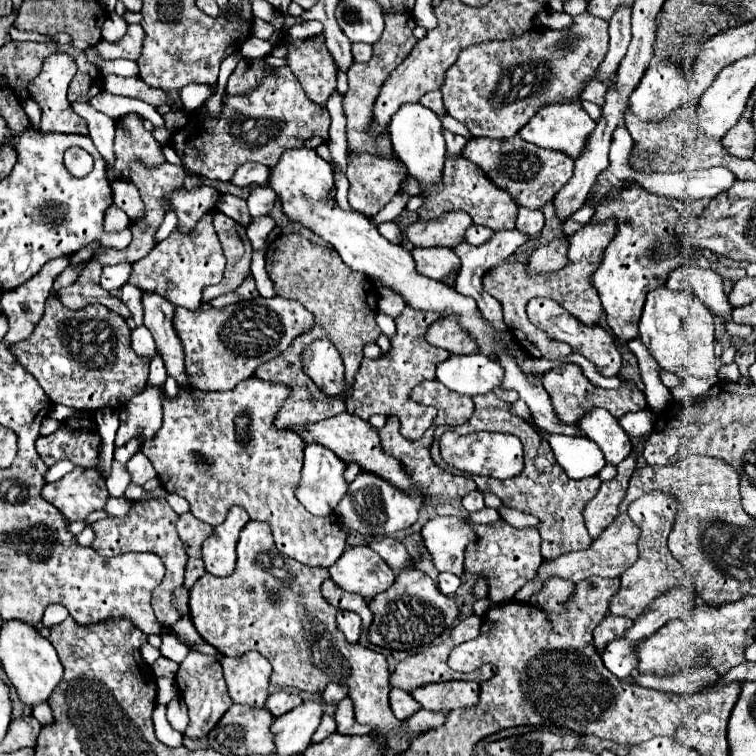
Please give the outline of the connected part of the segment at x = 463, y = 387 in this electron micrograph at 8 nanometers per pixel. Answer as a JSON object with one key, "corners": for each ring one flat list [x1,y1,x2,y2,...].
{"corners":[[479,353,451,355,437,367,437,379,461,395,483,395,503,381,503,367]]}

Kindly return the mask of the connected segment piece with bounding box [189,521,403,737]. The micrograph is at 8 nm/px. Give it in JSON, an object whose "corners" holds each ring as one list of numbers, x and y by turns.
{"corners":[[249,521,239,537,237,543,237,569,229,577,215,577,205,573,193,587,191,587,191,621,197,633,213,647,217,647,225,657,239,657,247,651,259,651,267,661,273,665,271,685,279,687,295,687,297,691,319,693,325,689,329,681,347,685,349,697,355,709,355,721,361,725,373,727,373,733,387,737,389,733,397,733,403,725,389,705,389,665,387,659,367,649,359,643,347,643,341,637,341,631,335,627,335,613,337,609,329,605,321,597,321,583,329,579,329,569,325,567,309,567,293,561,291,557,281,555,275,549,273,533,267,523]]}

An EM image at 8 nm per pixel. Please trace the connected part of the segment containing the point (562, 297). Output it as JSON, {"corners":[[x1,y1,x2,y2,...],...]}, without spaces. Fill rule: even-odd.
{"corners":[[587,223,585,227,575,231,573,235,565,237,569,243,569,249,567,249,567,265,563,269,549,271,549,273,531,273,527,263,507,259,503,265,499,265,483,275,483,291,493,295,501,303,503,313,505,313,505,325,509,329,513,329,513,337,517,337,517,341,521,341,521,347,531,357,537,357,537,359,545,357,549,361,557,361,557,359,569,357,573,353,573,349,569,345,551,341,545,333,535,329,533,323,527,319,525,307,527,307,529,299,533,299,533,297,553,299,561,307,565,307,573,317,583,321,585,325,599,325,605,311,603,311,603,305,601,305,595,289,591,287,589,279,597,271,597,267,603,259,603,251,609,245,609,241,613,239,613,235,615,235,613,223,599,223,599,225]]}

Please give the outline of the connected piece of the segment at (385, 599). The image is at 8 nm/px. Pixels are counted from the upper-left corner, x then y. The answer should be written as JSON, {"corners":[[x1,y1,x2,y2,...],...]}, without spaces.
{"corners":[[417,569,399,571,395,583,387,591,373,597,369,609,373,613,373,623,367,633,369,641,377,647,397,651,411,651,419,645,433,643,435,637,449,629,459,615,455,601,447,595,441,595,435,587,435,581]]}

